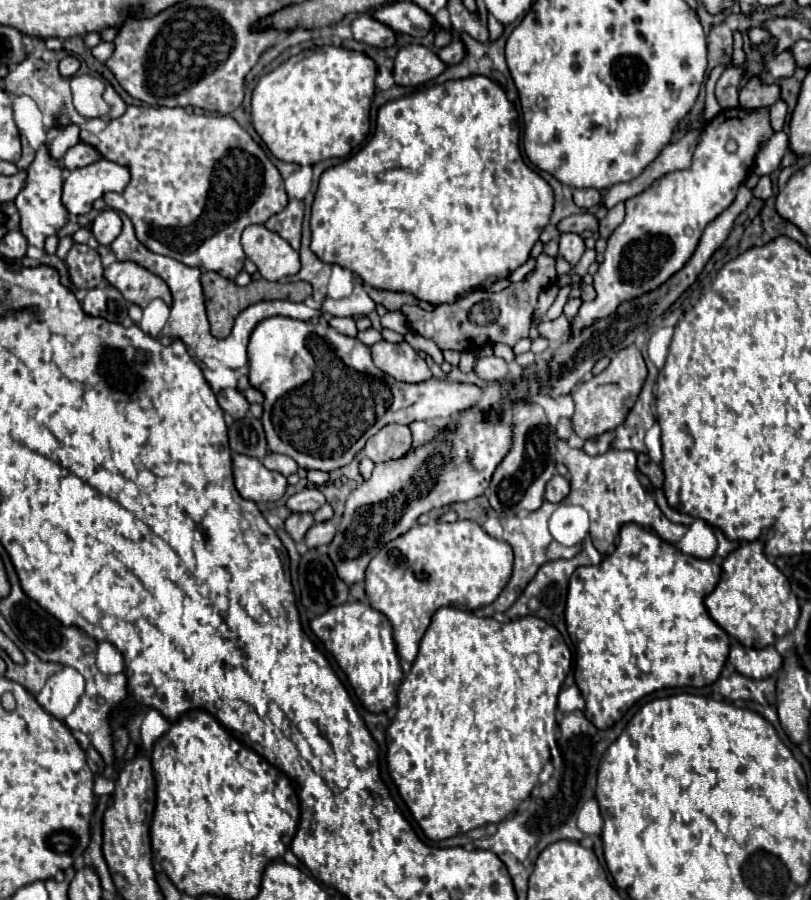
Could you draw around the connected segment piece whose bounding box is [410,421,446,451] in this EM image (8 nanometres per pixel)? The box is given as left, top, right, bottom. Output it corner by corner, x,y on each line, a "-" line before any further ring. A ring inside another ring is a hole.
414,421
410,423
410,431
412,431
412,447
410,451
426,445
428,441
432,441
438,433
446,431
446,427
434,427
434,425
428,425
426,421

